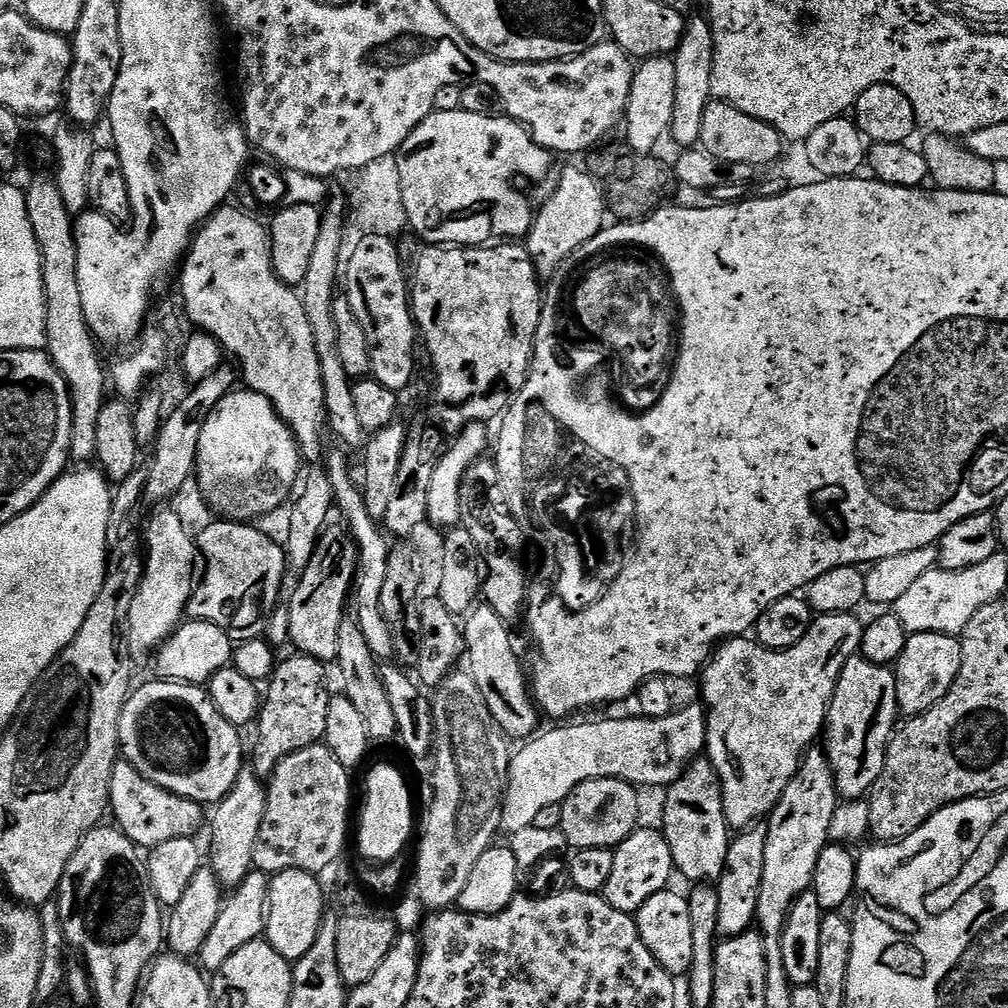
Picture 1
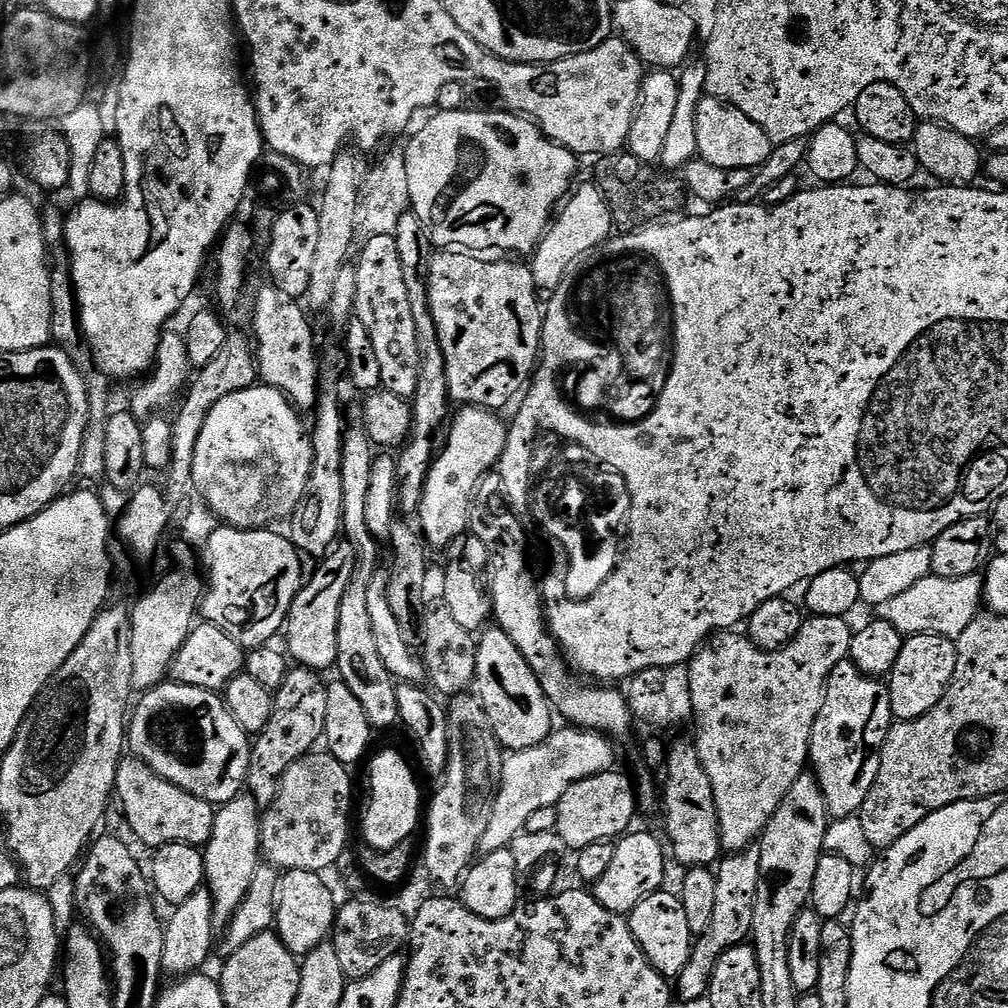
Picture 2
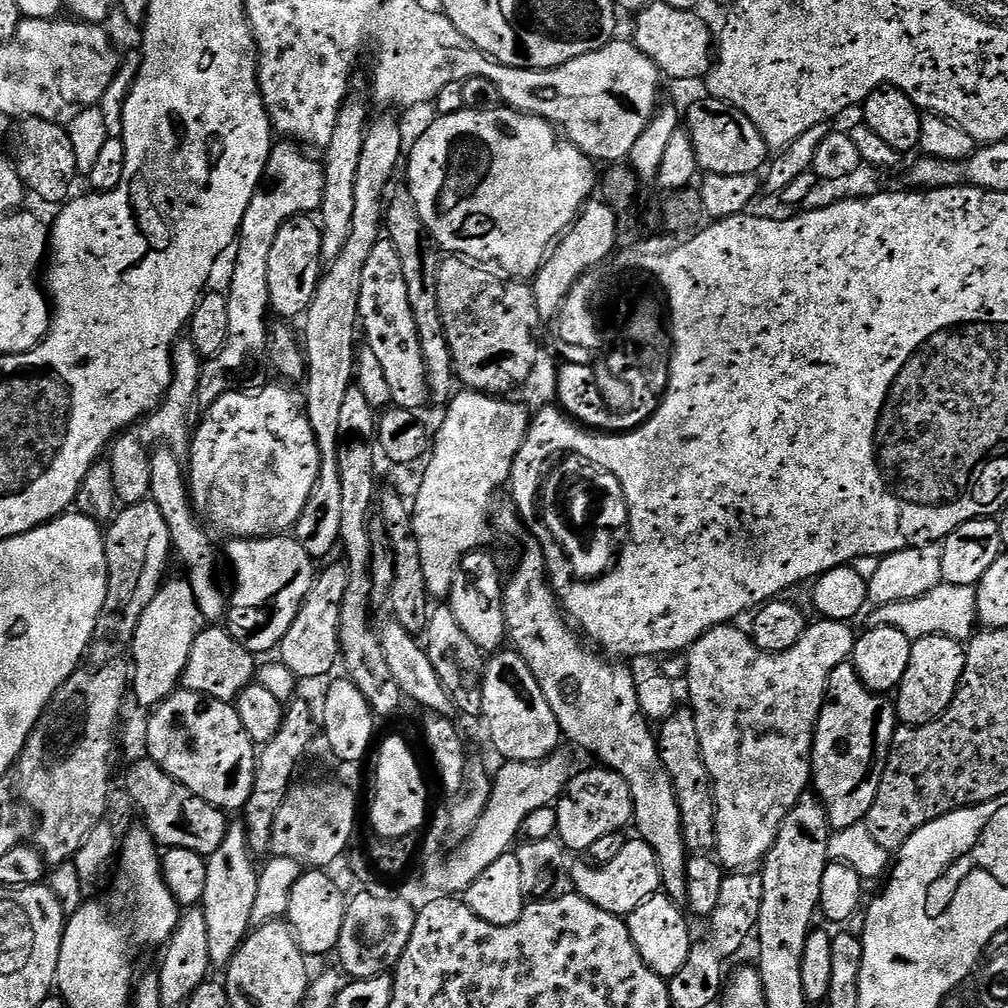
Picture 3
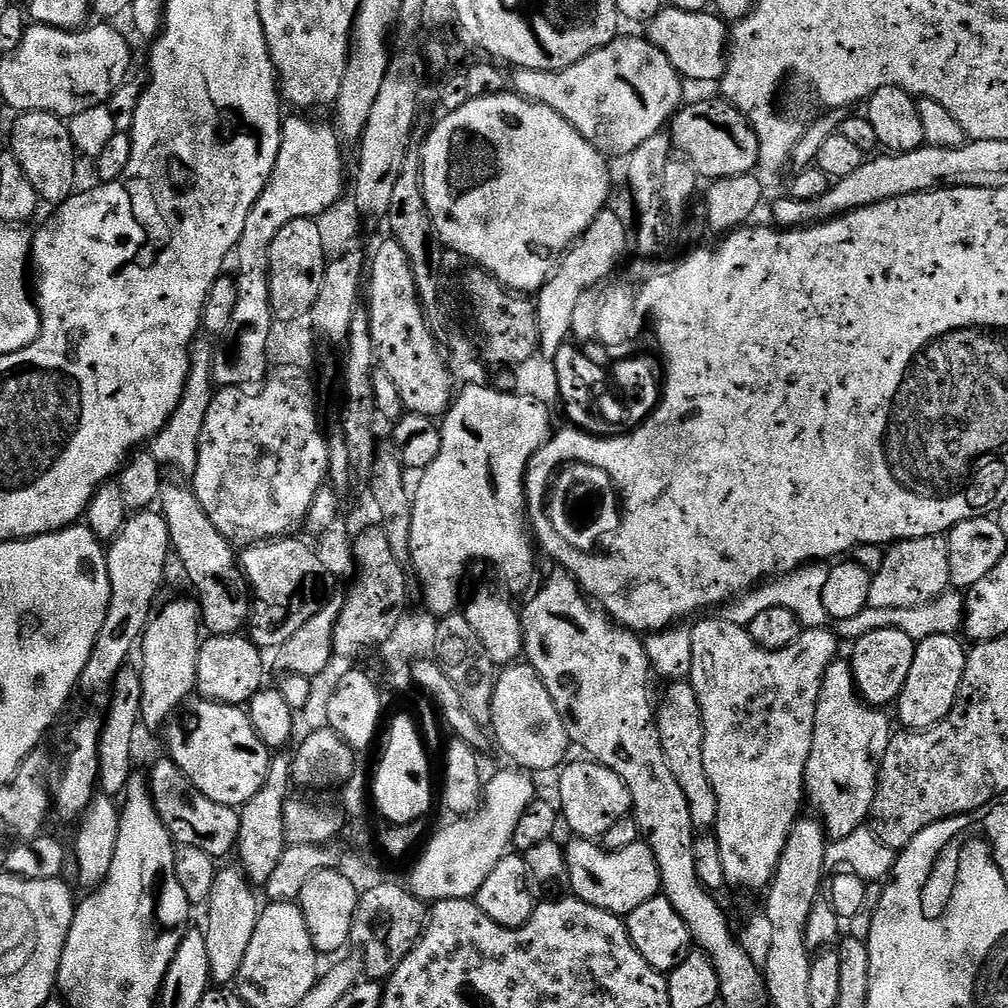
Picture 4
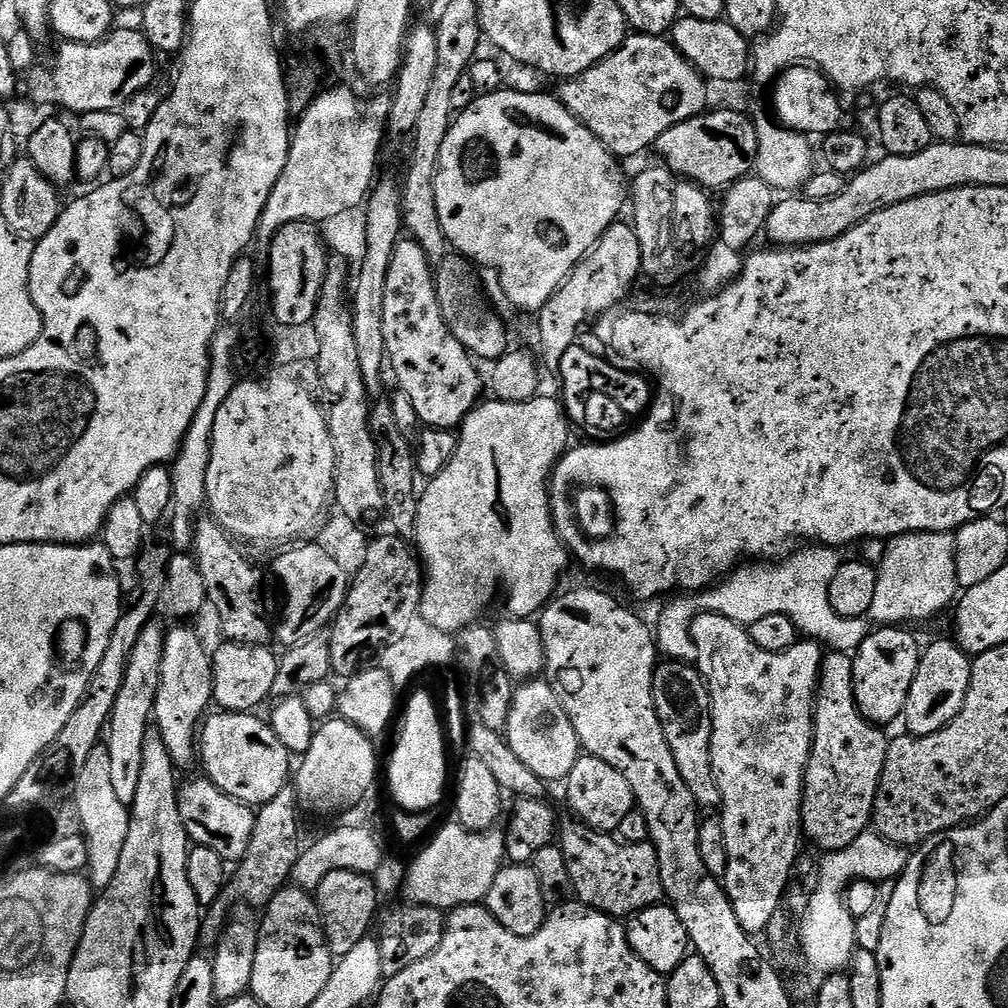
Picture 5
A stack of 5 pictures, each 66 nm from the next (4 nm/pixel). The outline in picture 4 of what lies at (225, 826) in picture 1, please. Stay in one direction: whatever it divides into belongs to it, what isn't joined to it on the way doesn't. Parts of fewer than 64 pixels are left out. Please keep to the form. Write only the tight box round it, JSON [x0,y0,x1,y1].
[202,867,262,986]

